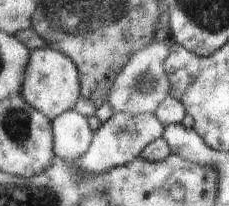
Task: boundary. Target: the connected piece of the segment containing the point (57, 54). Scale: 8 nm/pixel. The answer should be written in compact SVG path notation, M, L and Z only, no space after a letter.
M48 46L31 50L30 56L20 94L40 113L47 114L54 121L55 117L72 110L81 97L78 67L68 55Z

